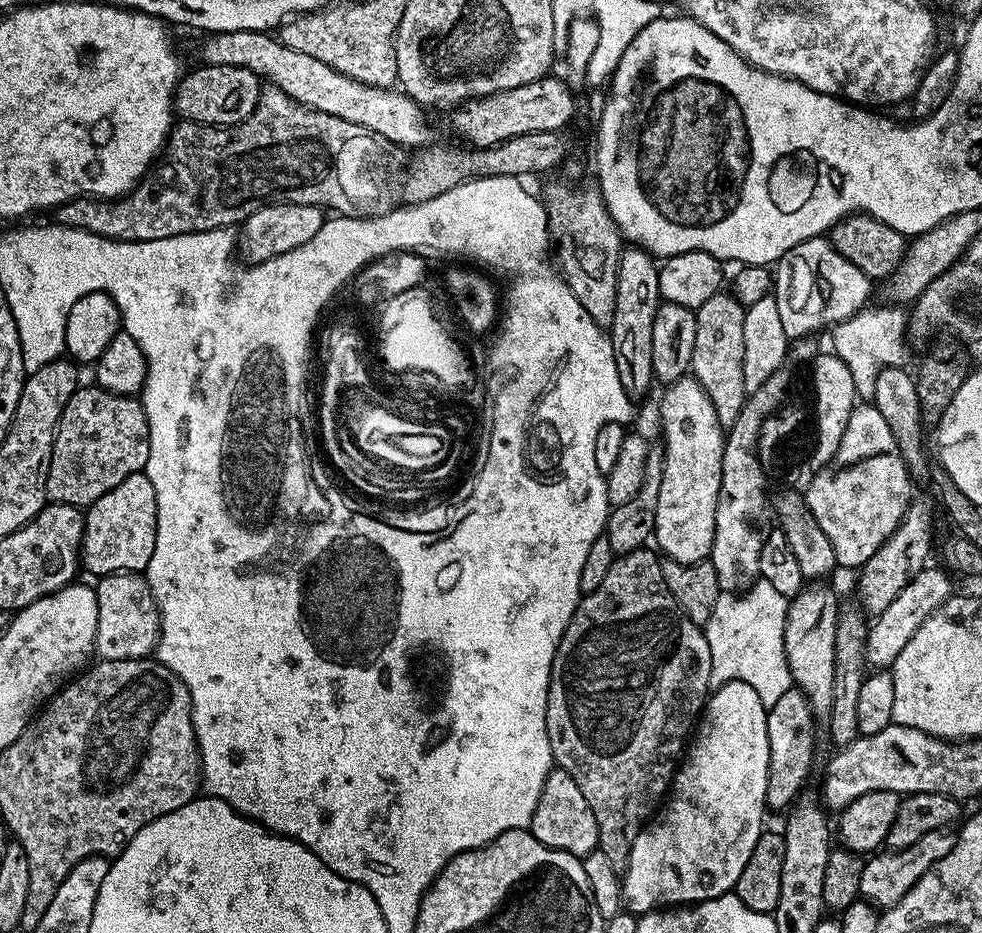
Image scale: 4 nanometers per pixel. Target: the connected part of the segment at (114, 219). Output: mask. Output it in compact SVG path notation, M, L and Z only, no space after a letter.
M268 82L261 87L260 101L250 118L227 126L180 120L168 134L163 159L133 192L117 200L71 200L55 209L54 220L65 228L85 228L90 234L134 242L232 228L243 224L254 210L271 204L317 204L325 210L333 208L331 211L341 216L357 216L365 220L371 216L384 216L401 203L406 175L404 155L405 149L390 142L390 138L366 130L366 126L334 118L334 114L322 114L317 108L307 108L286 95L277 84Z

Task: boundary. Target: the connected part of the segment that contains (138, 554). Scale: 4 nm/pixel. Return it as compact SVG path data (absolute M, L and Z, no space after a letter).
M147 471L135 472L130 474L130 478L126 478L118 486L114 486L114 490L110 490L106 494L102 494L102 498L98 498L94 503L87 505L84 512L84 533L82 534L82 542L80 543L80 564L88 572L93 572L93 577L111 576L114 572L134 572L144 574L148 571L148 563L154 554L154 542L158 534L158 498L154 490L154 482L150 482Z

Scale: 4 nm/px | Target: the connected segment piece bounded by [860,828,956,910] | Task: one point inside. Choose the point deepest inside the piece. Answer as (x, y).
(887, 878)

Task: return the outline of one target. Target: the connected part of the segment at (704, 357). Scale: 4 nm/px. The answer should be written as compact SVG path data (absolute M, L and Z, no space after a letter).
M728 290L716 292L714 298L702 302L702 306L695 309L694 358L690 372L702 390L706 390L710 402L714 402L714 414L718 414L718 422L725 430L738 422L738 414L742 414L742 406L750 395L746 390L746 378L742 378L744 309L745 305L740 304Z

